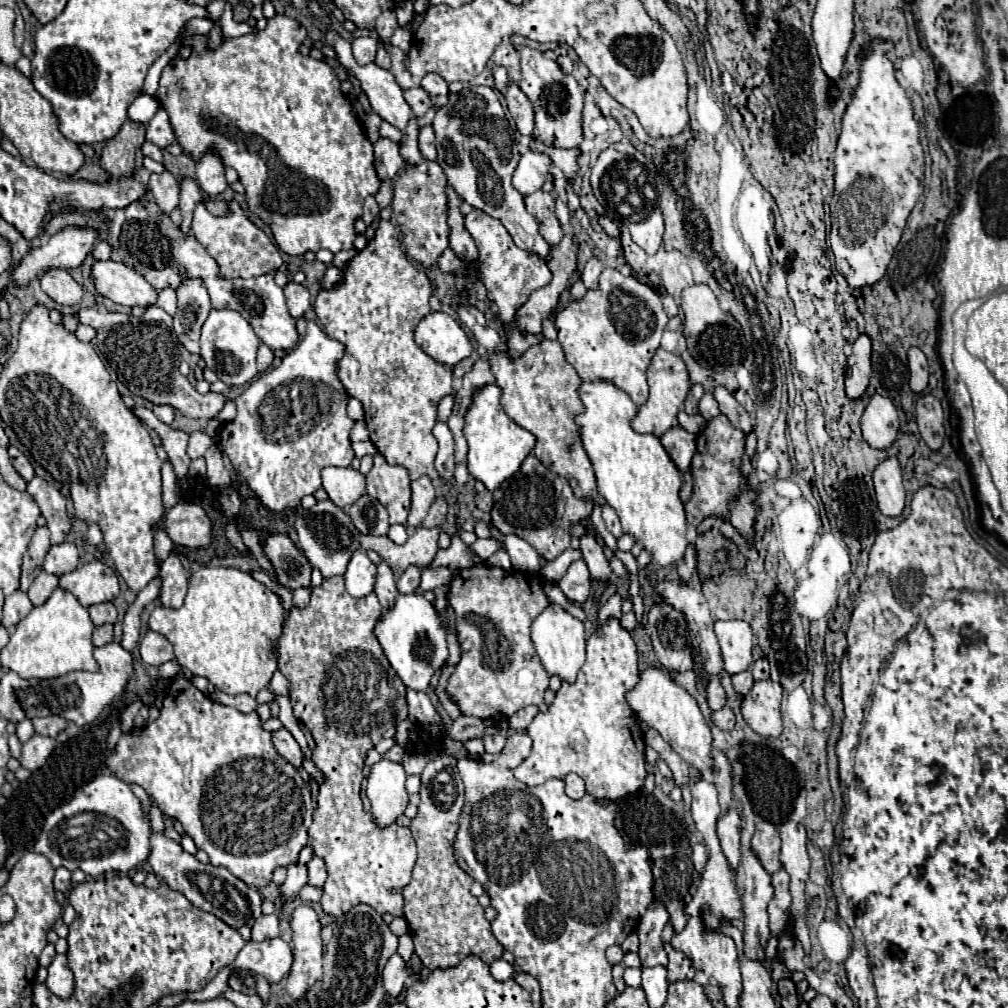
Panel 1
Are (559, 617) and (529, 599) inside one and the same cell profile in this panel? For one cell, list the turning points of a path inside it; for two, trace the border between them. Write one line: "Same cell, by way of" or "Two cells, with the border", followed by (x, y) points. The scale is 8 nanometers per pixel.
Two cells, with the border (550, 675), (547, 674), (541, 659), (537, 656), (530, 637), (530, 629), (533, 620), (552, 604)

